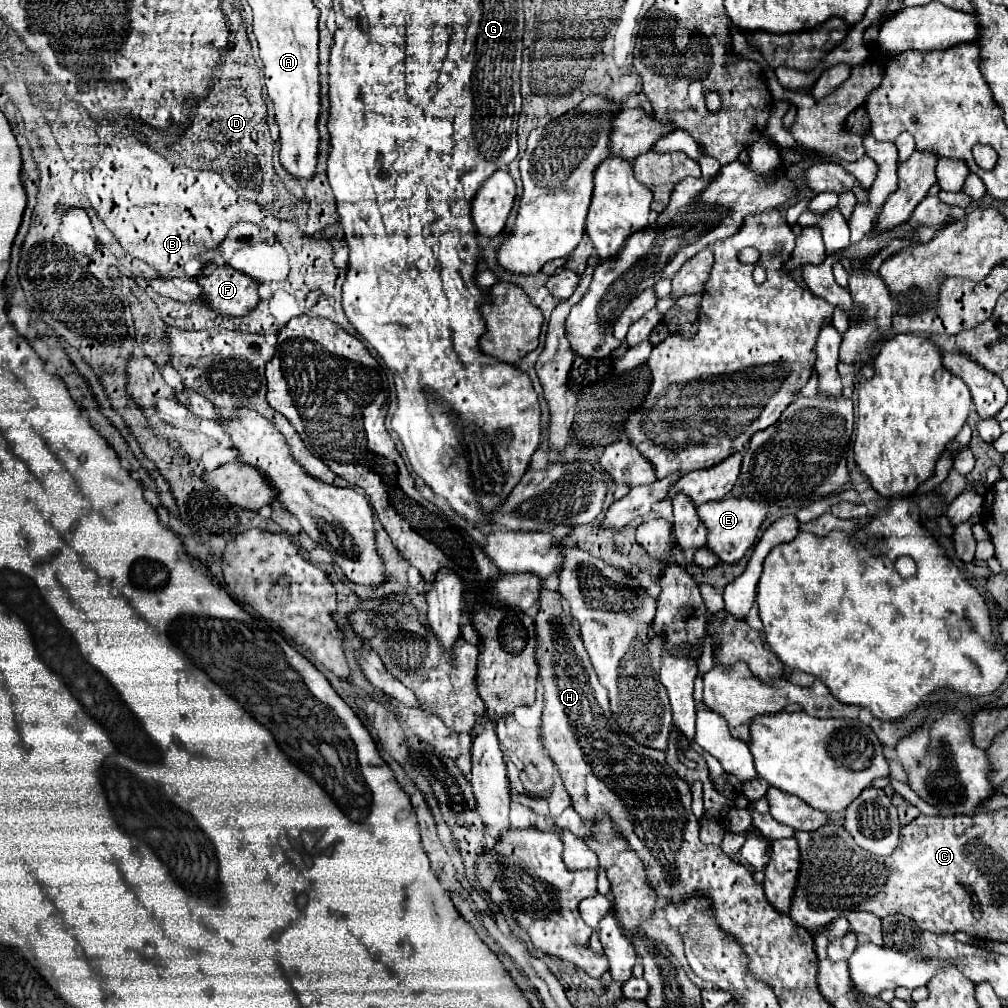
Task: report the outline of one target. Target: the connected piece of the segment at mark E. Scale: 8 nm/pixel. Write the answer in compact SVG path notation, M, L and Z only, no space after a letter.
M725 498L715 502L705 502L697 508L699 518L707 526L707 548L713 550L723 562L737 562L743 558L743 554L755 544L757 532L767 516L769 504L749 500L749 498Z

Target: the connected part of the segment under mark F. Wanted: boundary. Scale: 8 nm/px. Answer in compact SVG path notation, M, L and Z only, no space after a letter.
M207 264L197 282L203 288L205 300L221 314L243 316L259 304L259 282L229 264Z

